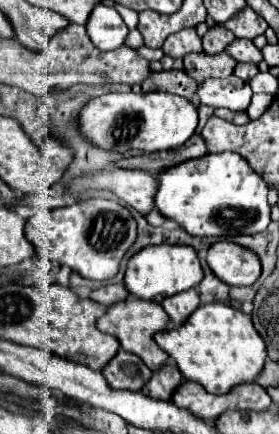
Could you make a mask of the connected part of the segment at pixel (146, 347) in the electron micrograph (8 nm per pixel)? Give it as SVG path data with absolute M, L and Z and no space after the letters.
M129 296L129 300L123 300L119 304L113 304L107 310L107 314L103 318L99 318L97 328L101 332L107 332L107 334L115 336L121 342L123 350L139 356L153 372L159 370L167 362L167 358L169 358L167 352L163 352L157 346L155 338L153 338L157 332L163 332L163 330L169 328L169 316L167 316L167 312L163 310L161 304L155 304L155 302L147 302L147 300L139 300L139 298Z

